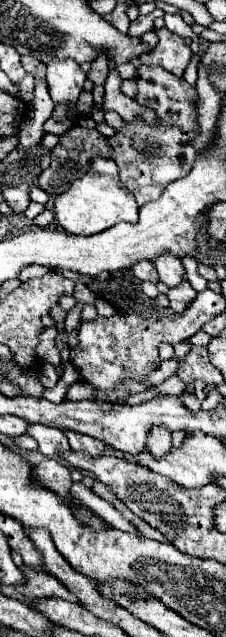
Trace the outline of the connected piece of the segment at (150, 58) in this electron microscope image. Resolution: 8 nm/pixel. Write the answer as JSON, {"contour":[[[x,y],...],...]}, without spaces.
{"contour":[[[167,27],[163,29],[155,29],[159,43],[153,51],[143,53],[137,59],[137,65],[155,65],[155,67],[163,67],[165,71],[173,73],[175,77],[183,77],[189,61],[191,61],[191,49],[189,45],[185,45],[185,41],[171,33]]]}

